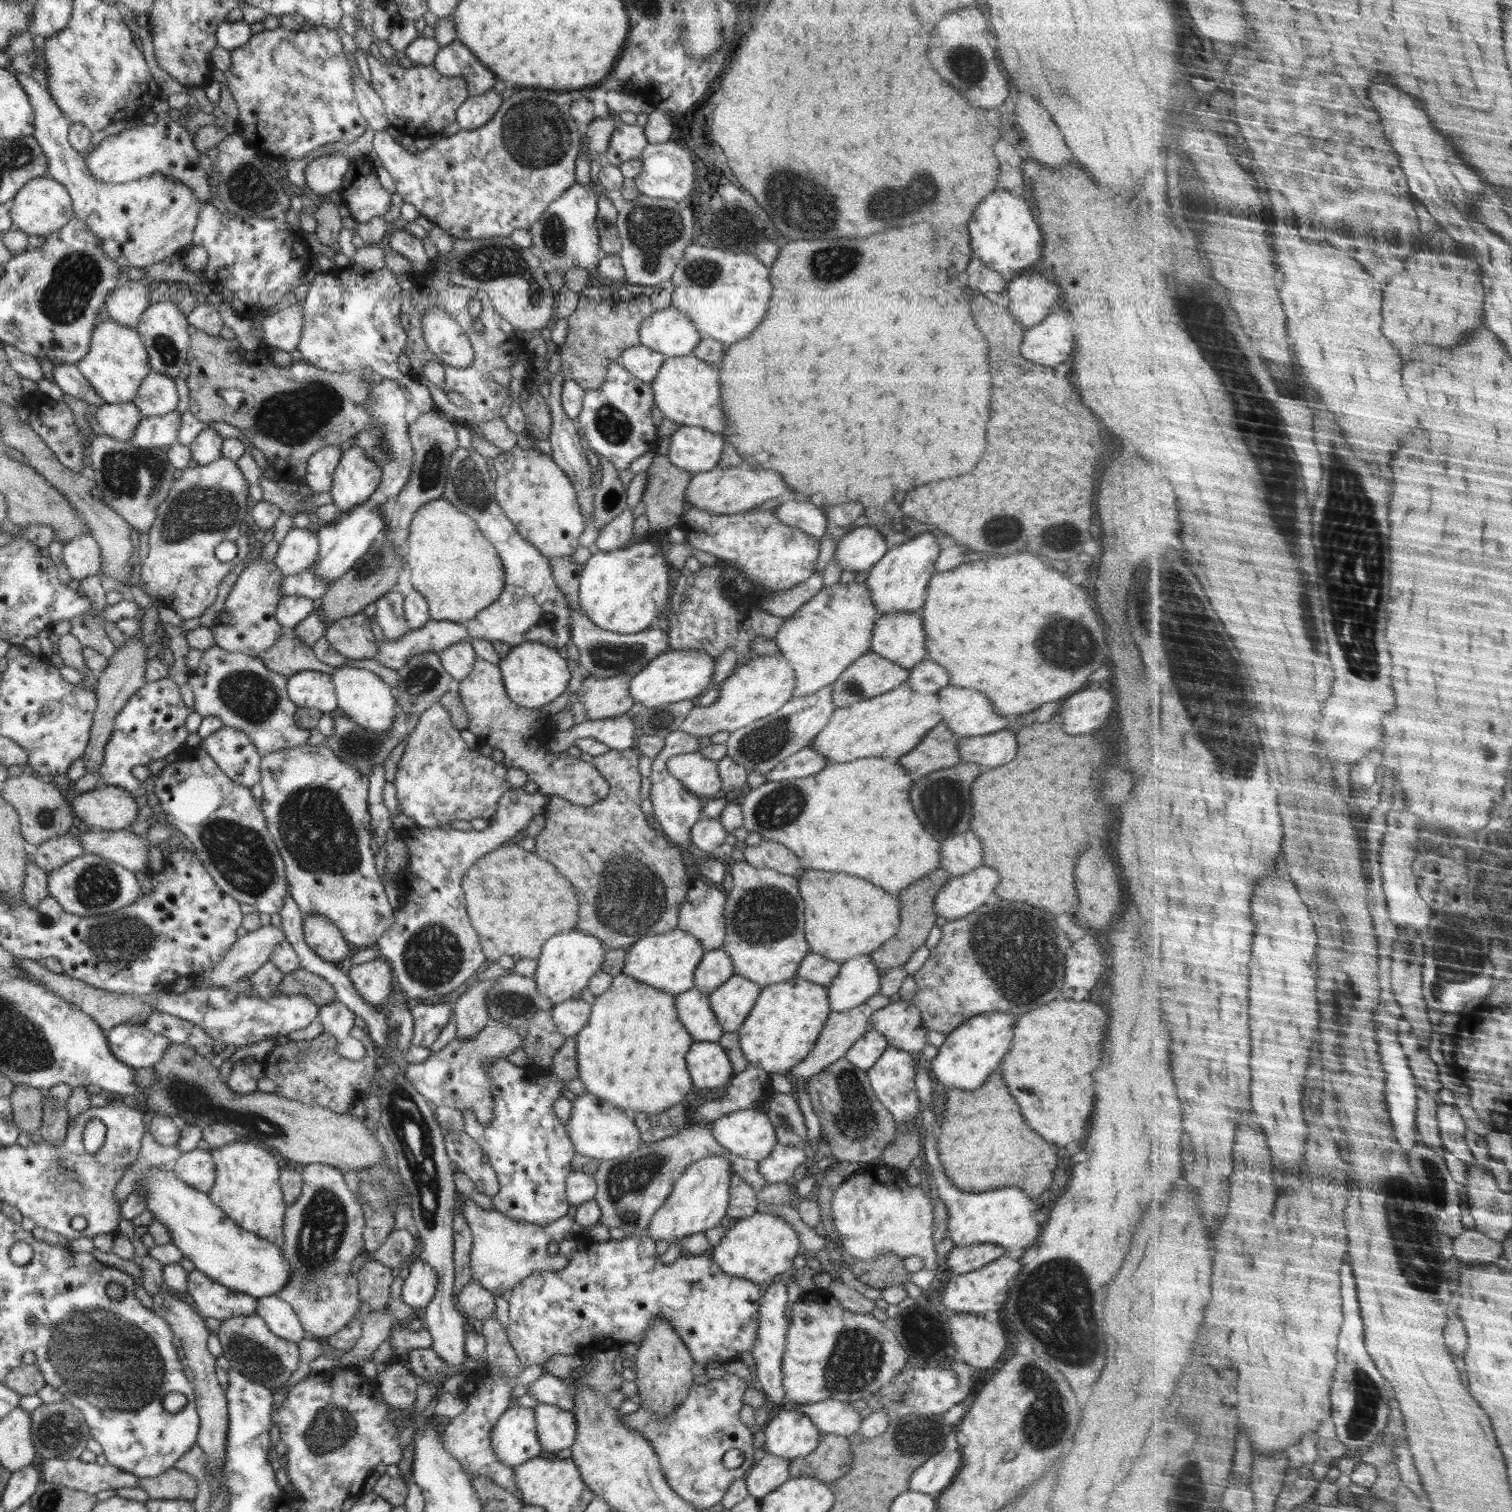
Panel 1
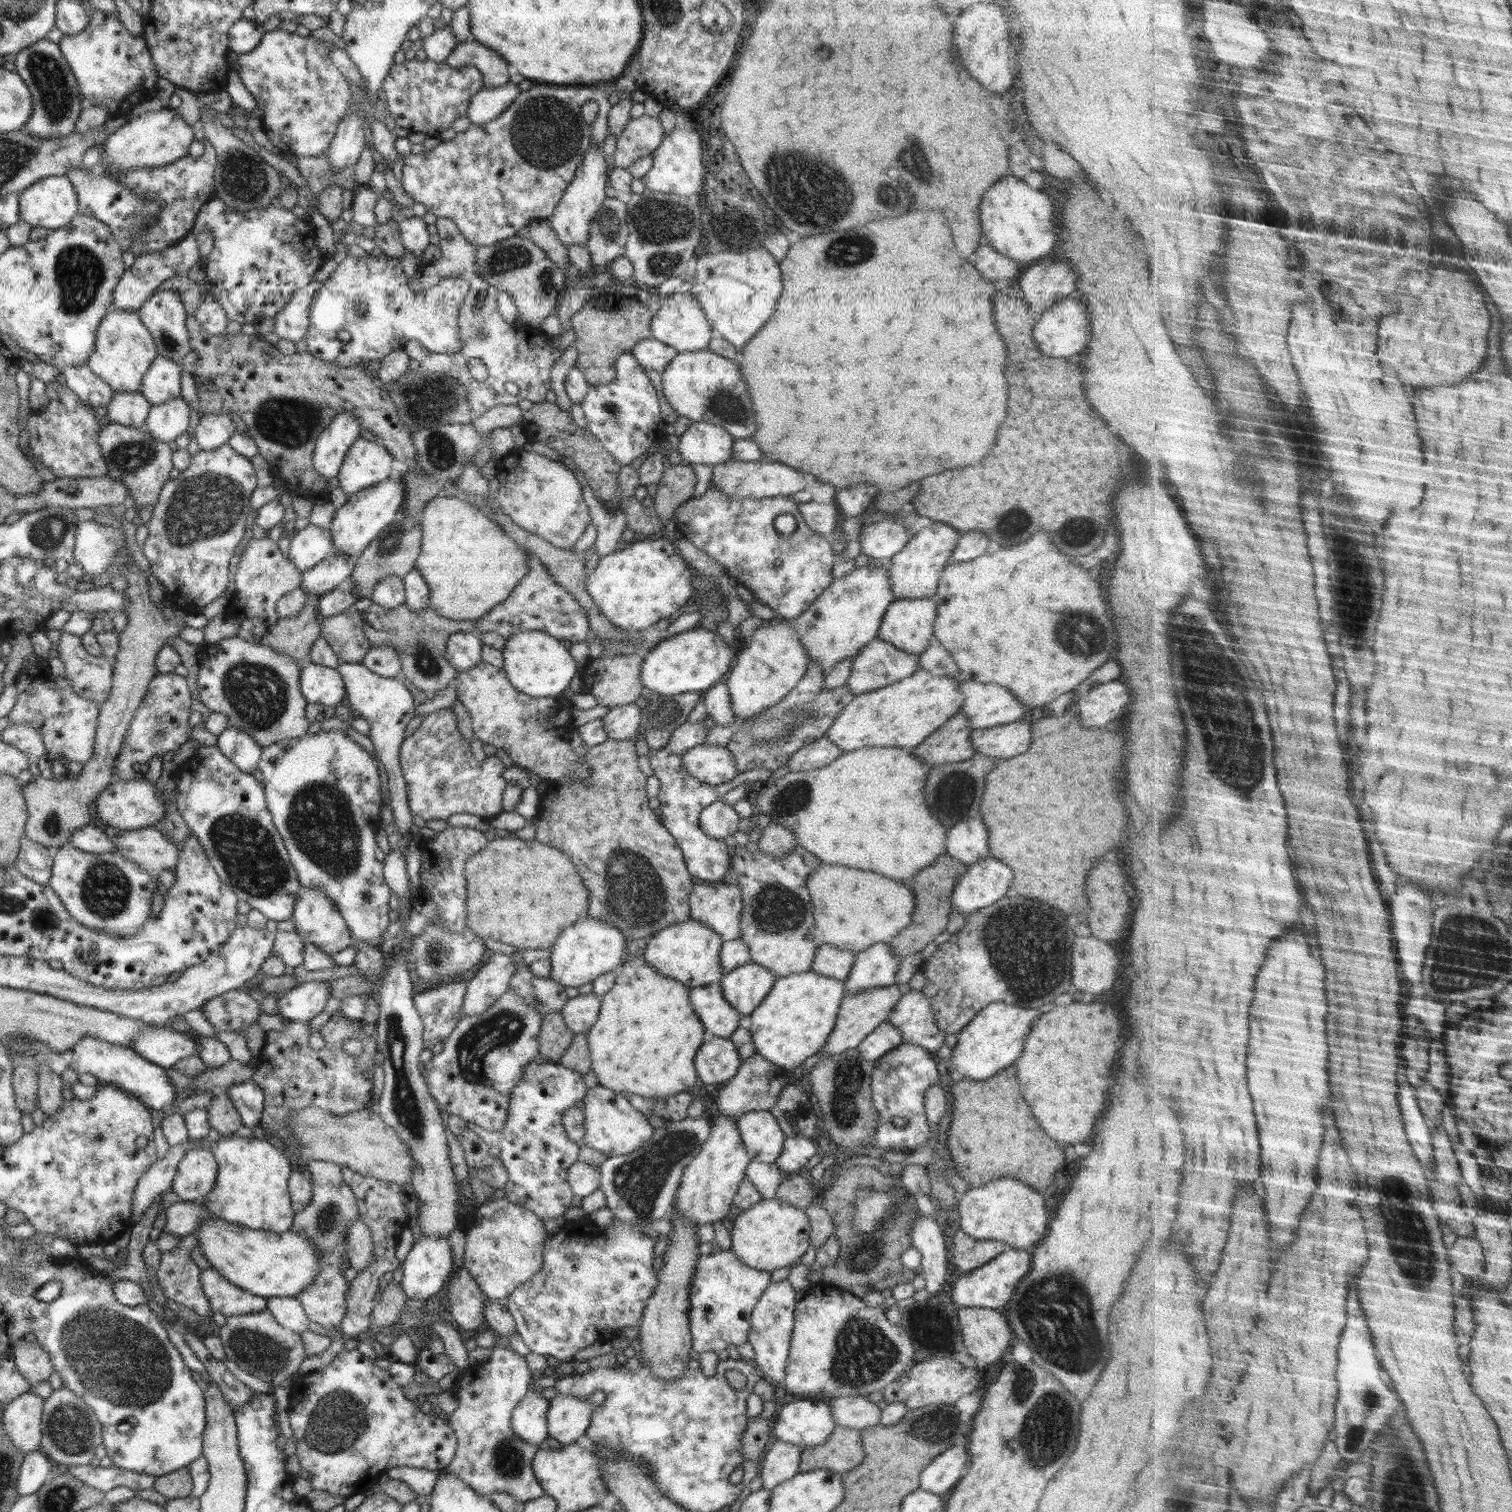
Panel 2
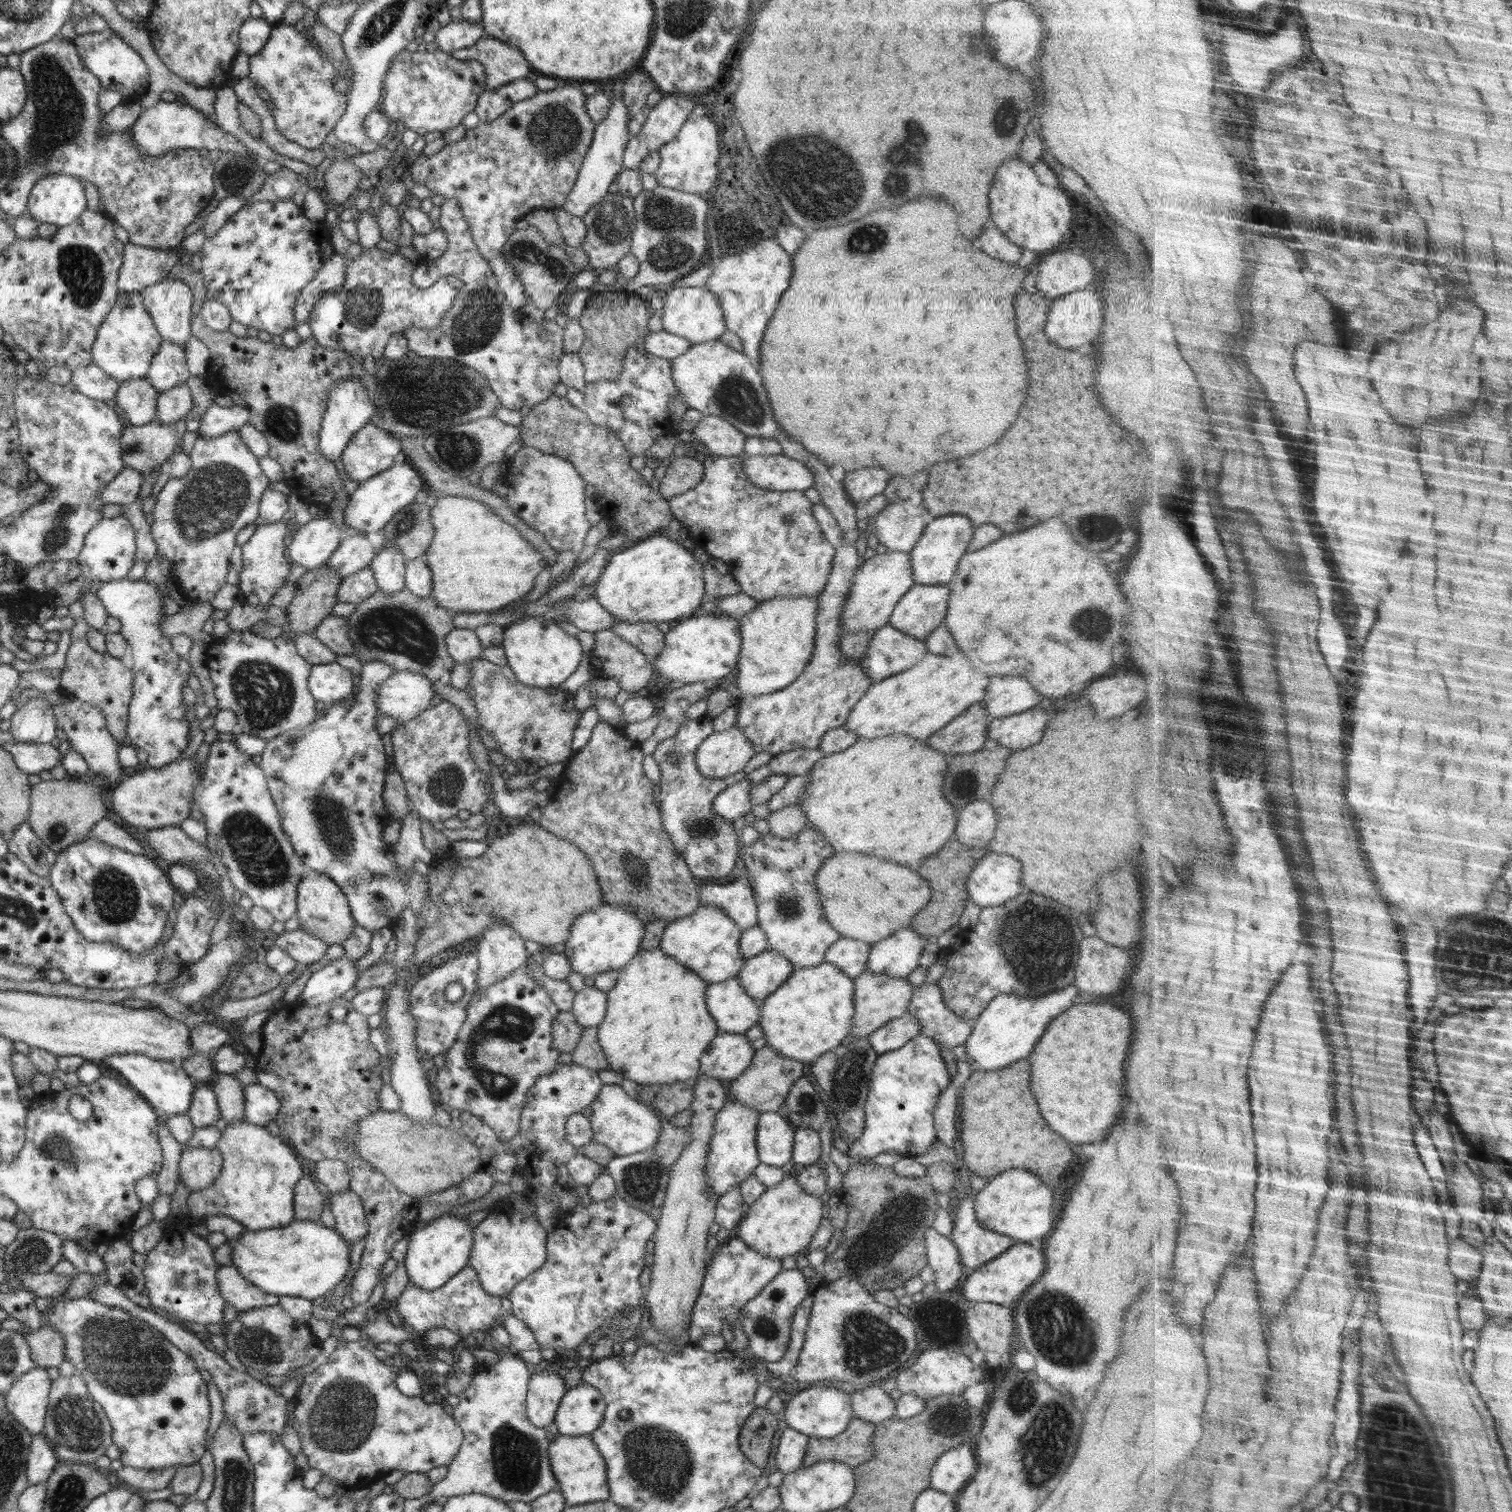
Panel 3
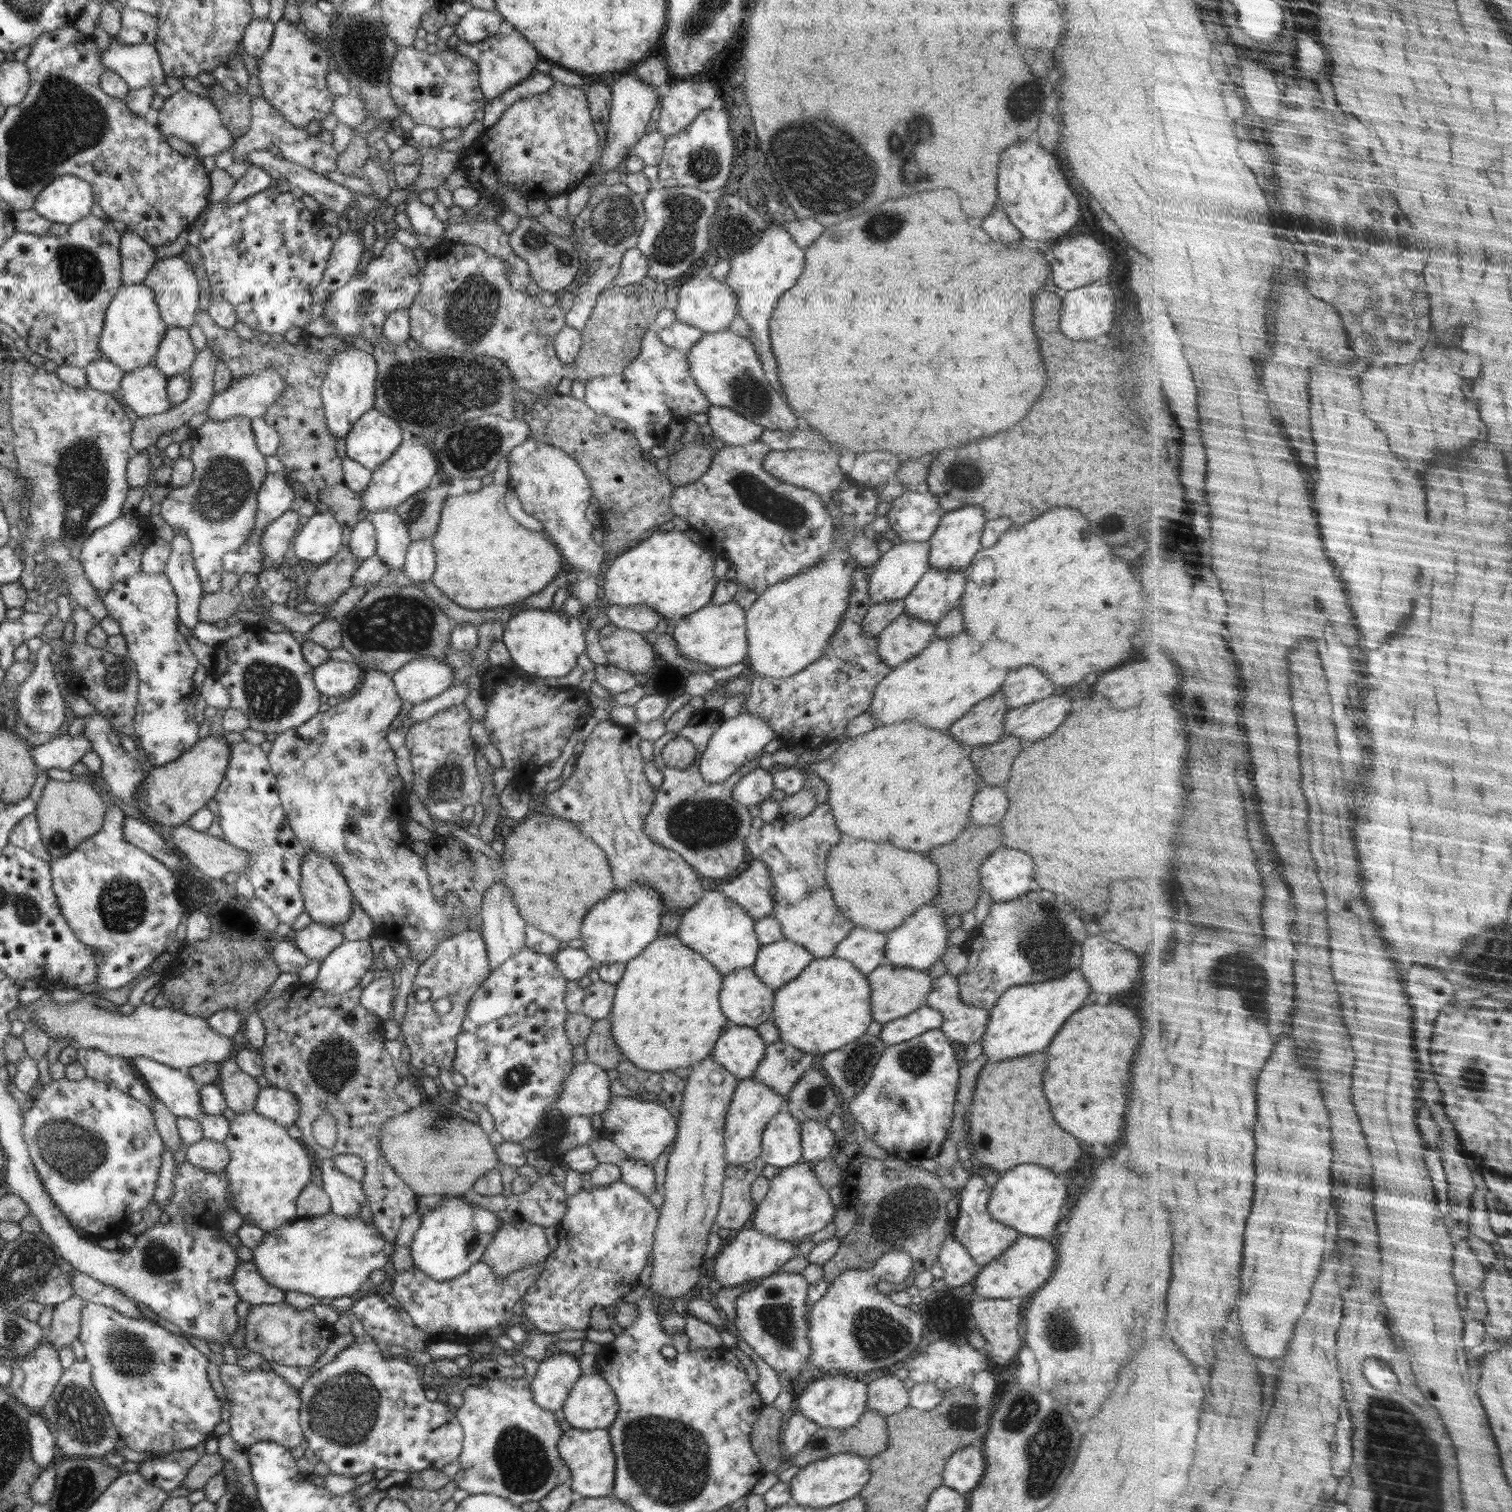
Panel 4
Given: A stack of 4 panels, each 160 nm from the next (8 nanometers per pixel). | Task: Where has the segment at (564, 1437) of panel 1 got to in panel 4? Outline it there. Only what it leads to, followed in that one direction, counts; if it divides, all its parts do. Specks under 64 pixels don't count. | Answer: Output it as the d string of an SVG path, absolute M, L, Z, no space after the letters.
M581 1374L563 1407L565 1426L580 1430L607 1429L620 1410L616 1398L599 1374Z

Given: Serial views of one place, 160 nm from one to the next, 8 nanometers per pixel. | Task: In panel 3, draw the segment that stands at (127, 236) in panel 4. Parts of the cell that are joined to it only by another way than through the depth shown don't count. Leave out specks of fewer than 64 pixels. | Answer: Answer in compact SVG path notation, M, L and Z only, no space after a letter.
M131 242L123 245L123 263L119 270L117 288L121 293L142 292L145 288L171 276L180 266L180 255L172 249L138 246Z

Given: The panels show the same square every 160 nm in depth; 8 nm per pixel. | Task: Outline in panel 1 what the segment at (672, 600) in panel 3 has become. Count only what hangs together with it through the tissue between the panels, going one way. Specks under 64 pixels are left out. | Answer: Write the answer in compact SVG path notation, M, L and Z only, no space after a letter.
M637 538L624 549L598 551L584 564L579 576L579 605L596 626L620 634L632 634L654 626L658 612L666 608L673 582L664 555L665 547Z

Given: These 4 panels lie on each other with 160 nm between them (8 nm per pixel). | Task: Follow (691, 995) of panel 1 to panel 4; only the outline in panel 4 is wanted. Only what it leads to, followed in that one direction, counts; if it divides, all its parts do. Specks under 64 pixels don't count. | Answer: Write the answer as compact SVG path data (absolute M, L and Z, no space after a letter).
M753 967L733 970L722 979L719 1003L731 1025L757 1027L772 1021L776 988L766 986Z

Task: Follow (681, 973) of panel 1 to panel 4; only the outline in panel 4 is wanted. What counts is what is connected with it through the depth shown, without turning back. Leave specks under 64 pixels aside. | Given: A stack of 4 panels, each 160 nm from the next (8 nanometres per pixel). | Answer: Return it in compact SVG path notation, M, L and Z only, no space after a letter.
M709 884L702 898L685 910L682 926L676 935L682 944L709 960L717 972L725 977L733 970L752 967L755 963L762 944L754 933L754 924L754 919L737 902Z

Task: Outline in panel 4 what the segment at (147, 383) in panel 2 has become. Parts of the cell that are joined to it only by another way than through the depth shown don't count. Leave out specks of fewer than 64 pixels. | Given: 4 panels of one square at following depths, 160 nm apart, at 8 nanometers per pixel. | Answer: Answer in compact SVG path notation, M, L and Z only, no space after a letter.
M170 327L158 346L154 363L164 373L164 377L170 379L188 373L196 354L189 332L184 328Z

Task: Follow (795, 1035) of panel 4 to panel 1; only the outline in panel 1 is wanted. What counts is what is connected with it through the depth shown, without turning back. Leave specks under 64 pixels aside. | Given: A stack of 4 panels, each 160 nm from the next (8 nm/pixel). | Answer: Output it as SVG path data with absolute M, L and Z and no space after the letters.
M797 974L784 982L763 987L740 1030L737 1030L740 1048L749 1067L788 1074L792 1067L804 1060L832 1012L828 989L827 985L808 982Z

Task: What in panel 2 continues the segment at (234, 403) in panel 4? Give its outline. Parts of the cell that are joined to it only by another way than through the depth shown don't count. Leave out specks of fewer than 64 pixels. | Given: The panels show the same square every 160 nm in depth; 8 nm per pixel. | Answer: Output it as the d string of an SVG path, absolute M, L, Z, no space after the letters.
M206 414L200 417L195 429L195 438L202 451L212 451L227 444L236 432L230 415Z

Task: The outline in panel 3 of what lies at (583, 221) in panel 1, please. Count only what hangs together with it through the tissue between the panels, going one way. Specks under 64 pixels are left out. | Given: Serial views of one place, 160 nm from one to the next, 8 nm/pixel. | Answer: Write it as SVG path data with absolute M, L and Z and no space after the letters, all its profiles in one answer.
M617 89L612 96L612 104L608 115L599 125L596 125L592 144L586 152L577 174L576 182L566 197L566 202L561 206L572 216L583 217L595 204L598 204L608 193L610 184L617 179L617 174L624 169L623 154L626 143L630 140L628 107Z

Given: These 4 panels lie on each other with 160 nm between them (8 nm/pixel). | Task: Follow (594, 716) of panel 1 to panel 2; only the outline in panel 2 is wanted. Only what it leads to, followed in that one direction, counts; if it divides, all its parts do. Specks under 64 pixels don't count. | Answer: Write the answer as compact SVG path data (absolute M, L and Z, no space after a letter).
M638 653L609 654L597 656L593 654L582 673L583 689L595 696L600 706L624 706L632 704L641 696L644 686L640 680L640 665L643 657Z

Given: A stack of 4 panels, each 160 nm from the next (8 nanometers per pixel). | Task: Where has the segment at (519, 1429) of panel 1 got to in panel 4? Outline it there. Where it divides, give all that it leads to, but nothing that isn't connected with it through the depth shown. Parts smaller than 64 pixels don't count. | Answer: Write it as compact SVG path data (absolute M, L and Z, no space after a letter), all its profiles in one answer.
M562 1351L548 1354L539 1362L535 1376L529 1381L534 1402L552 1413L562 1409L581 1374L578 1355Z

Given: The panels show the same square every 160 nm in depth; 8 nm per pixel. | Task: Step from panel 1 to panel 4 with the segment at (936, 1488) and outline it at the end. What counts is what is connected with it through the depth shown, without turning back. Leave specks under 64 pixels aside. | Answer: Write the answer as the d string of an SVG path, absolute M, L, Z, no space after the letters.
M971 1445L963 1446L950 1456L946 1462L943 1474L943 1485L956 1490L962 1495L967 1495L976 1488L983 1477L986 1464L982 1449Z

